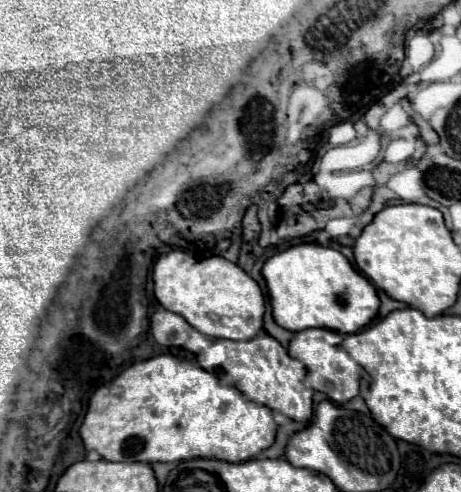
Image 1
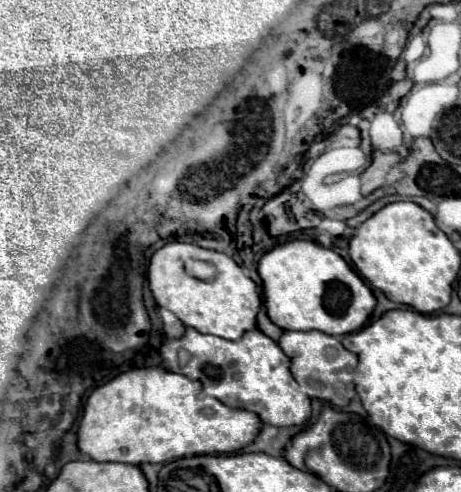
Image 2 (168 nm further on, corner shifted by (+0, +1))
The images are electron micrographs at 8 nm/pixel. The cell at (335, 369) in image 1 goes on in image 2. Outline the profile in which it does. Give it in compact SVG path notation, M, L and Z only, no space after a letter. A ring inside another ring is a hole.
M317 330L283 332L283 336L279 338L279 346L285 352L285 356L291 360L291 374L305 394L325 400L337 408L347 406L349 400L355 396L351 370L355 368L357 358L353 352L345 350L335 336L329 336Z

